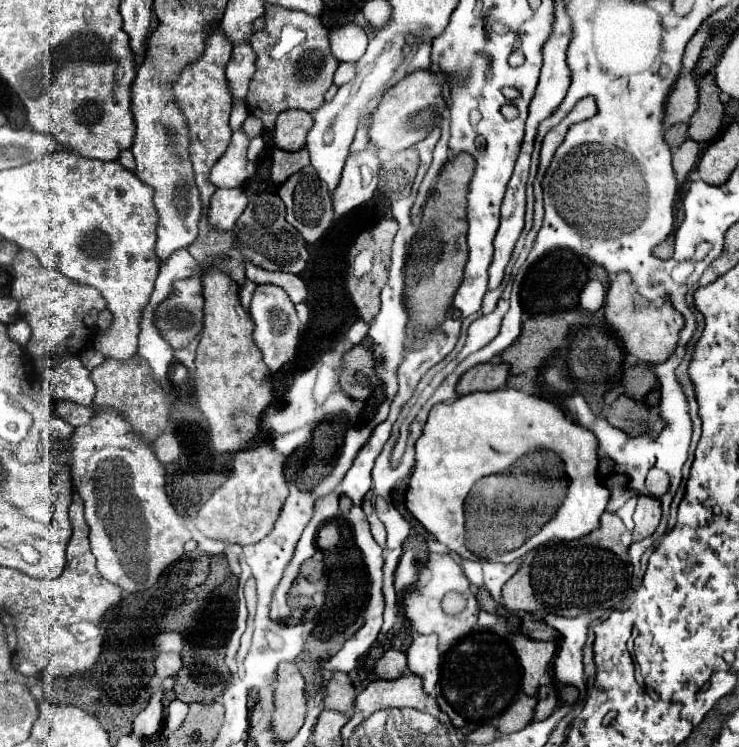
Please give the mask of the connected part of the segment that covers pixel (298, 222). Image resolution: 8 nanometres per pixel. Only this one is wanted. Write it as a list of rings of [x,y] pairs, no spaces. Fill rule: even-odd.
[[[305,166],[303,170],[289,176],[279,188],[279,198],[287,206],[287,222],[291,222],[291,226],[295,226],[303,234],[303,238],[311,244],[317,242],[325,234],[325,230],[331,226],[331,222],[335,220],[333,202],[331,202],[327,184],[317,176],[313,166]]]

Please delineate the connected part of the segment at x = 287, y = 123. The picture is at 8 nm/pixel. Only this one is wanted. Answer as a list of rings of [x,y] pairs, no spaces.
[[[285,110],[277,118],[273,140],[277,148],[295,152],[305,146],[305,136],[313,126],[313,116],[305,110]]]

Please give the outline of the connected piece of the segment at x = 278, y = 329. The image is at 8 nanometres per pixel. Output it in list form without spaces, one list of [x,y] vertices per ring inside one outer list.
[[[261,284],[261,286],[257,286],[257,290],[253,294],[249,314],[255,320],[253,338],[259,346],[259,350],[263,352],[263,360],[271,372],[277,372],[285,362],[289,362],[295,356],[295,350],[297,350],[297,338],[301,332],[301,322],[297,320],[295,304],[291,302],[291,298],[287,296],[287,292],[283,288],[273,286],[273,284]]]

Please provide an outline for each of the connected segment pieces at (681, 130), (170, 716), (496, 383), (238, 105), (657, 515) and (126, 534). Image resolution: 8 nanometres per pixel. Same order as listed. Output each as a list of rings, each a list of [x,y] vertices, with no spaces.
[[[675,124],[665,130],[665,140],[669,142],[669,146],[673,150],[687,138],[687,128],[689,128],[689,124]]]
[[[178,699],[171,701],[171,704],[167,707],[167,722],[165,724],[173,726],[173,730],[177,730],[183,724],[188,711],[189,707],[187,703]]]
[[[483,362],[467,370],[459,384],[457,394],[469,394],[475,390],[497,390],[503,388],[509,376],[509,364],[505,362]]]
[[[235,100],[233,102],[233,110],[231,110],[231,130],[237,130],[243,126],[245,118],[249,116],[249,110],[247,110],[247,104],[245,100]]]
[[[641,496],[633,520],[635,520],[633,540],[643,540],[651,536],[657,530],[657,524],[661,520],[661,502],[649,496]]]
[[[113,410],[95,412],[93,420],[75,430],[71,438],[71,480],[73,490],[81,494],[85,502],[85,520],[89,524],[91,552],[97,558],[97,570],[105,580],[121,586],[125,592],[149,590],[163,570],[183,556],[183,546],[191,540],[191,532],[185,528],[183,518],[175,512],[165,492],[165,468],[153,454],[151,446],[141,438],[135,438],[127,430],[127,422]]]

